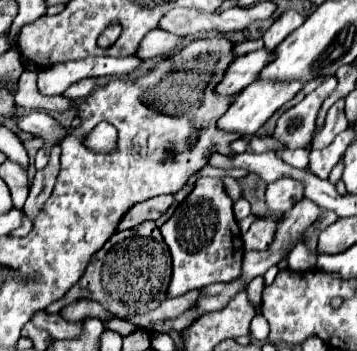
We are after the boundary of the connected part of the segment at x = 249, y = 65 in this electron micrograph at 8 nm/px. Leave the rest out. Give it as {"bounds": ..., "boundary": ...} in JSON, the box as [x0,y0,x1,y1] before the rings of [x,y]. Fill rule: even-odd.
{"bounds":[214,48,272,96],"boundary":[[[266,48],[258,52],[250,52],[246,56],[240,56],[234,60],[234,64],[228,66],[226,74],[222,76],[222,82],[214,88],[214,94],[218,96],[234,96],[248,84],[252,84],[258,76],[258,72],[266,66],[266,62],[272,60],[272,52]]]}

